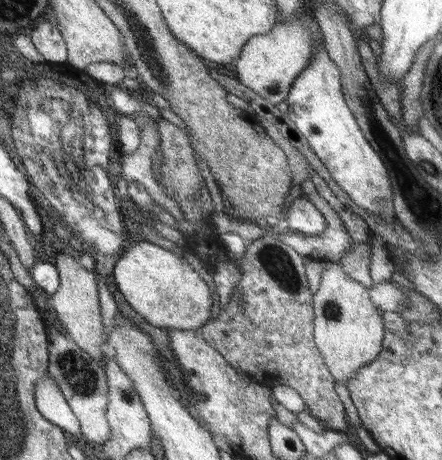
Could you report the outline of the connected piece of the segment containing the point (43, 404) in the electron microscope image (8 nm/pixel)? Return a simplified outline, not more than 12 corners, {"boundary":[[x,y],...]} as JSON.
{"boundary":[[56,379],[37,386],[38,410],[83,442],[81,420]]}

